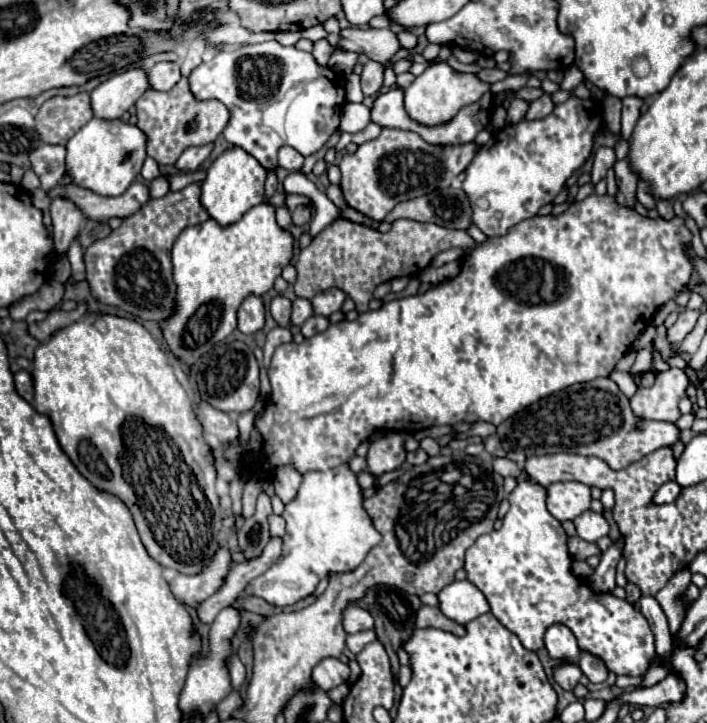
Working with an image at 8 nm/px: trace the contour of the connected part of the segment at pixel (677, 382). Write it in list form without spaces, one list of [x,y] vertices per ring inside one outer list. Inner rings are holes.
[[[669,368],[659,372],[653,386],[637,388],[637,392],[629,398],[631,410],[641,420],[677,422],[681,418],[679,400],[687,396],[687,386],[689,378],[685,370]]]

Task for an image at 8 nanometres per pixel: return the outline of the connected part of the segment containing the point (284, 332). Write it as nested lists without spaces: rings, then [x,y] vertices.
[[[273,328],[269,334],[267,334],[267,342],[265,342],[265,346],[263,346],[263,355],[264,355],[264,365],[263,367],[268,368],[271,362],[271,354],[273,354],[273,350],[281,344],[281,342],[291,342],[293,340],[293,336],[291,336],[291,332],[287,330],[287,328]]]

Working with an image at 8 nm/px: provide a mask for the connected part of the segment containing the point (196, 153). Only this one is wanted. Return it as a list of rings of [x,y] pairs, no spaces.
[[[205,144],[205,146],[199,146],[199,148],[187,148],[181,154],[181,158],[177,160],[177,168],[183,170],[183,172],[197,170],[209,158],[211,150],[213,150],[213,144]]]

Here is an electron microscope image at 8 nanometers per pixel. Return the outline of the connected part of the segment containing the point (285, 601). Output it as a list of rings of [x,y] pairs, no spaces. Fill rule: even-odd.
[[[349,464],[327,472],[305,472],[297,496],[285,504],[283,518],[287,520],[287,532],[283,536],[281,558],[265,574],[251,580],[251,592],[263,594],[275,606],[289,606],[313,594],[319,580],[329,572],[357,568],[367,552],[381,542],[381,534],[373,528],[363,508],[363,490]]]

